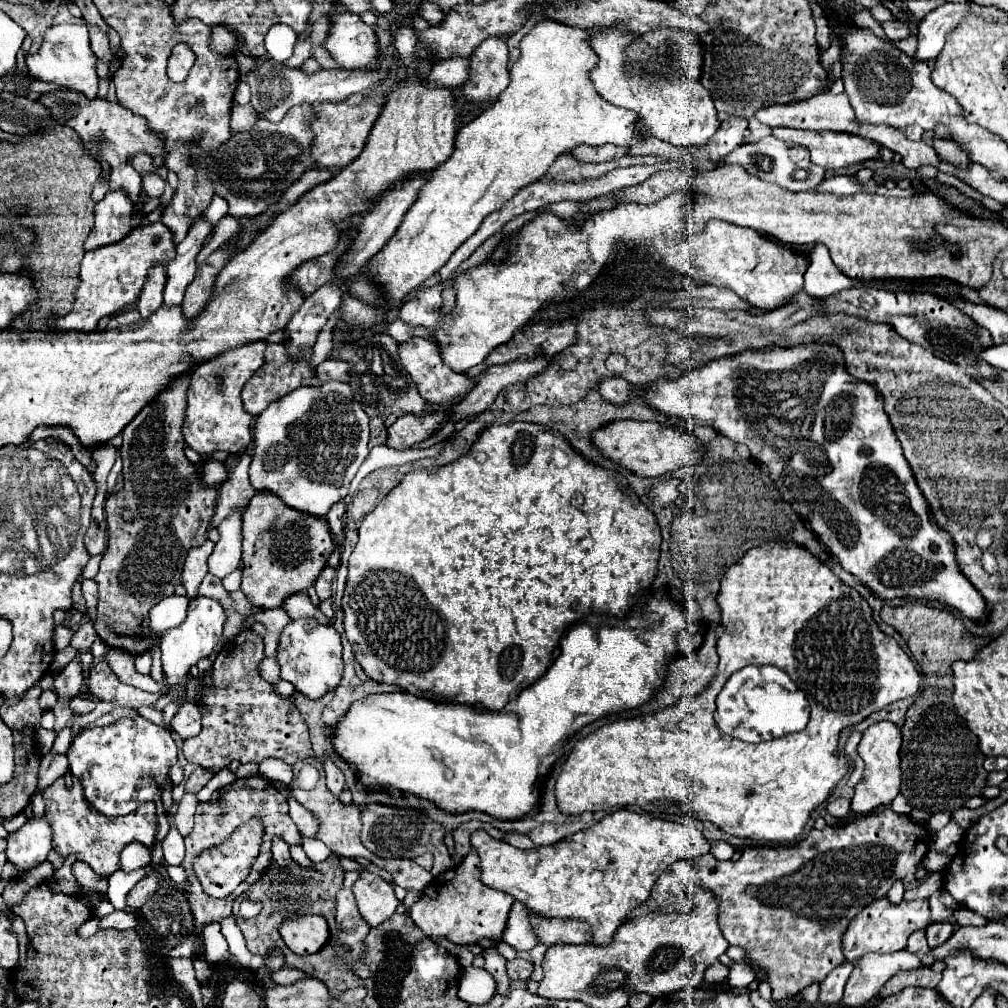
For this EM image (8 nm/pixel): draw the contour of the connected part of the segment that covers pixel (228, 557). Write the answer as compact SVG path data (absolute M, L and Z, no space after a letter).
M232 513L226 521L220 523L220 541L216 543L216 549L208 557L208 571L224 579L228 573L232 573L240 565L242 555L242 515Z

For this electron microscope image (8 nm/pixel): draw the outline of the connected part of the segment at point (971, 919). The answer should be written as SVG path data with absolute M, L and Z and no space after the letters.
M958 909L954 911L954 917L958 921L958 925L978 925L978 927L984 927L988 921L982 919L980 915L974 915L974 911L966 911L966 909Z

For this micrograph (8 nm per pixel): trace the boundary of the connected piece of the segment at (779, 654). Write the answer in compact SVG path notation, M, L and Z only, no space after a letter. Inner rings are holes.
M762 543L762 545L754 547L754 549L750 549L722 577L722 587L718 591L716 603L720 607L720 623L722 623L724 633L718 639L718 657L720 657L718 671L714 673L714 677L708 683L708 687L704 689L704 693L702 695L680 697L672 707L658 709L656 713L646 715L642 719L634 717L634 719L620 719L620 721L614 721L614 723L608 723L608 725L596 729L594 733L586 735L584 739L578 739L576 745L572 747L568 759L564 761L562 773L560 773L558 781L556 781L556 803L558 803L560 813L564 813L564 815L580 815L584 811L592 811L592 813L608 811L608 809L612 809L616 805L638 805L640 809L644 809L648 813L654 813L654 815L678 815L678 817L692 815L692 817L696 817L700 821L710 821L716 827L720 827L722 831L726 831L730 835L736 835L736 837L748 837L748 839L772 841L772 843L792 843L802 833L804 825L810 819L810 813L830 797L832 789L848 773L848 759L838 759L838 739L840 739L842 729L864 721L868 715L880 711L882 707L886 707L886 705L890 705L890 703L894 703L898 699L914 697L920 691L920 677L922 677L920 669L904 653L904 649L898 645L898 641L894 637L890 637L890 635L880 631L880 627L872 619L870 605L858 595L858 591L854 591L852 587L844 585L830 571L830 567L826 567L818 557L810 555L810 551L806 551L802 547L792 547L790 543ZM746 665L776 665L776 667L786 671L796 681L796 685L806 693L808 701L810 701L810 707L812 707L810 723L806 725L806 729L802 729L798 733L784 735L780 739L774 739L772 743L758 743L758 745L726 737L726 735L720 733L720 729L716 729L716 723L714 723L714 699L716 699L718 691L724 687L726 679L734 671L738 671L738 669L742 669Z

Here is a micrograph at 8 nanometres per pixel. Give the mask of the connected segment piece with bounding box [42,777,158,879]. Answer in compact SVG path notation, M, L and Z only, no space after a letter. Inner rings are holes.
M64 777L56 779L52 783L52 787L48 787L42 793L42 797L46 801L46 821L52 827L52 849L62 857L76 855L76 859L88 863L100 879L108 879L114 871L120 871L122 865L118 859L120 859L122 849L128 843L138 841L138 843L146 845L148 849L152 849L152 845L156 841L154 839L156 829L158 829L156 805L150 801L140 805L136 811L132 811L124 817L108 819L102 813L98 813L94 807L90 807L78 779L74 779L72 787L66 787ZM102 863L106 863L106 871L98 871L98 867L102 867Z

